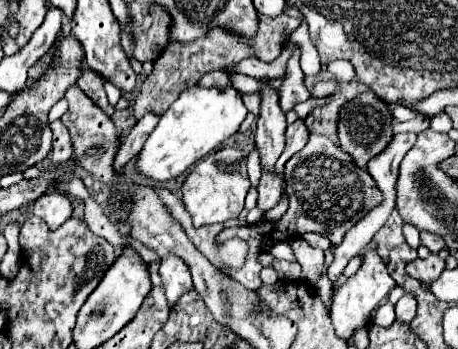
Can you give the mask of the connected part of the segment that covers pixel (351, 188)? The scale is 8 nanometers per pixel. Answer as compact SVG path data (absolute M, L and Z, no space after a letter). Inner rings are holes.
M310 134L308 144L294 154L286 162L284 170L284 180L286 186L284 190L288 192L290 198L290 208L280 220L264 220L258 224L248 224L242 228L224 228L218 238L228 240L228 238L242 238L250 244L248 250L248 262L240 270L228 270L226 274L232 276L236 282L246 286L248 290L256 290L262 286L260 282L260 262L258 256L272 246L280 242L290 242L296 236L302 236L306 232L318 232L324 234L334 246L338 246L344 238L344 234L374 206L382 202L382 192L378 190L374 178L358 168L352 162L350 154L344 154L338 144L334 144L330 138L320 136L320 134Z

